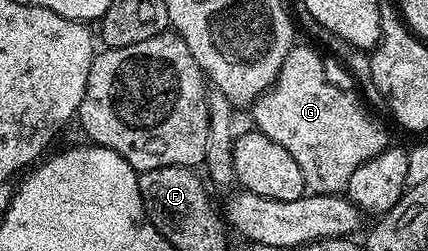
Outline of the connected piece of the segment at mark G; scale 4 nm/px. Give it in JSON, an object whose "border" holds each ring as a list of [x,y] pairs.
{"border":[[[294,46],[285,58],[279,77],[268,91],[251,104],[253,111],[252,126],[261,131],[271,141],[279,141],[291,157],[299,165],[303,173],[306,188],[314,195],[340,195],[348,192],[351,173],[363,165],[363,161],[371,161],[379,153],[390,146],[389,131],[352,95],[341,87],[336,87],[325,72],[325,63],[309,47]]]}

